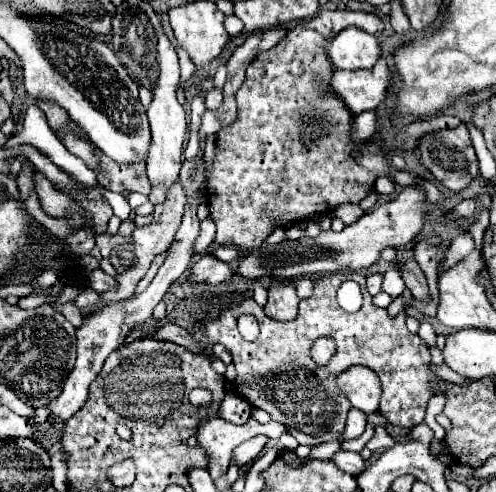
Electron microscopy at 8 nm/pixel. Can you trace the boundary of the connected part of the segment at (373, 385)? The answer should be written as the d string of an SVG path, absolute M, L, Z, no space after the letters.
M364 366L346 368L336 378L336 382L354 408L362 410L364 414L378 412L382 388L380 388L378 376L370 368L364 368Z

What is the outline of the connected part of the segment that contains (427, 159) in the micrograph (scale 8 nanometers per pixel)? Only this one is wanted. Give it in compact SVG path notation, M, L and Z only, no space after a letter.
M464 124L456 126L456 128L448 128L448 130L436 130L430 134L424 134L418 140L418 158L420 164L448 190L452 192L460 192L462 188L466 188L478 174L478 160L476 160L476 152L472 148L470 136L468 136L468 128Z

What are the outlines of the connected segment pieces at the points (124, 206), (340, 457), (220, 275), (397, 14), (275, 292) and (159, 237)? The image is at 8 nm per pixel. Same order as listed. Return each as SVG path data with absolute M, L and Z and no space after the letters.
M102 190L102 194L108 198L114 214L120 218L120 220L126 220L130 218L130 206L128 206L128 200L122 196L122 194L114 194L110 190Z
M336 452L334 456L332 456L332 462L340 468L340 470L344 470L344 472L348 472L348 474L352 474L352 476L358 476L364 468L366 468L366 462L362 460L362 456L360 454L356 454L356 452Z
M206 254L192 264L186 282L188 284L220 284L230 280L232 274L234 272L228 264L216 260L212 254Z
M392 2L390 24L392 24L394 32L398 32L398 34L404 34L406 30L410 30L410 22L408 22L408 16L406 16L406 14L404 14L404 10L398 6L398 2Z
M292 286L272 288L272 292L268 292L268 304L264 306L264 312L272 320L280 320L280 322L294 320L298 314L298 302L300 298L296 296L296 288Z
M178 180L178 182L172 186L172 192L168 194L168 200L166 200L162 206L156 206L156 210L154 210L154 214L152 214L152 222L134 230L134 234L132 234L134 262L132 262L130 268L126 268L124 272L120 272L120 274L116 276L116 282L118 282L118 288L116 288L116 290L112 290L112 292L102 292L102 294L100 294L100 298L104 300L104 304L108 304L108 302L118 302L118 300L126 300L126 298L130 298L130 296L134 294L136 284L138 284L138 282L144 278L144 274L148 272L148 268L150 268L154 256L160 254L160 252L164 252L164 250L172 244L174 234L176 234L176 228L180 226L180 220L182 220L182 214L184 214L184 204L186 204L186 196L184 196L184 188L182 188L182 184L180 184L180 180Z

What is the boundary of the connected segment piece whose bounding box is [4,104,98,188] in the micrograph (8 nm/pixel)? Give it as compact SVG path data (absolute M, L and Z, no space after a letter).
M36 104L28 106L26 114L24 114L24 124L22 124L22 132L14 134L8 138L8 142L4 144L4 148L14 148L18 144L32 144L34 148L38 148L42 154L48 154L48 158L62 168L64 172L76 176L82 184L96 188L96 174L74 154L70 154L66 150L66 146L58 140L58 136L52 132L52 128L46 122L44 112L40 112L40 108L36 108Z

